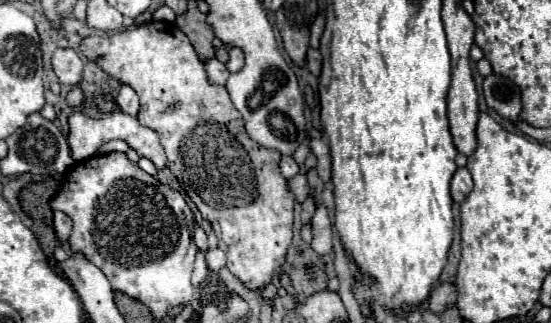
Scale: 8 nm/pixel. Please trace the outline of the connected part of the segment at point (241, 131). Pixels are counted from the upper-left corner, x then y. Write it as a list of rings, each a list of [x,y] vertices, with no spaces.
[[[150,21],[138,27],[130,27],[128,31],[114,33],[110,37],[98,37],[98,35],[86,37],[80,43],[80,53],[90,61],[98,63],[108,75],[116,77],[120,83],[130,85],[138,93],[140,97],[138,121],[160,135],[162,147],[166,149],[168,155],[168,169],[176,175],[188,197],[196,203],[202,217],[212,223],[212,229],[220,241],[218,247],[228,257],[230,273],[236,279],[240,279],[242,285],[250,291],[266,287],[266,271],[268,271],[268,283],[272,283],[276,271],[284,265],[288,247],[292,243],[292,211],[294,211],[294,197],[288,191],[288,183],[278,167],[280,153],[276,149],[266,149],[248,137],[242,115],[232,105],[228,91],[224,87],[216,87],[206,81],[204,65],[196,55],[192,43],[188,41],[188,37],[174,23]]]

